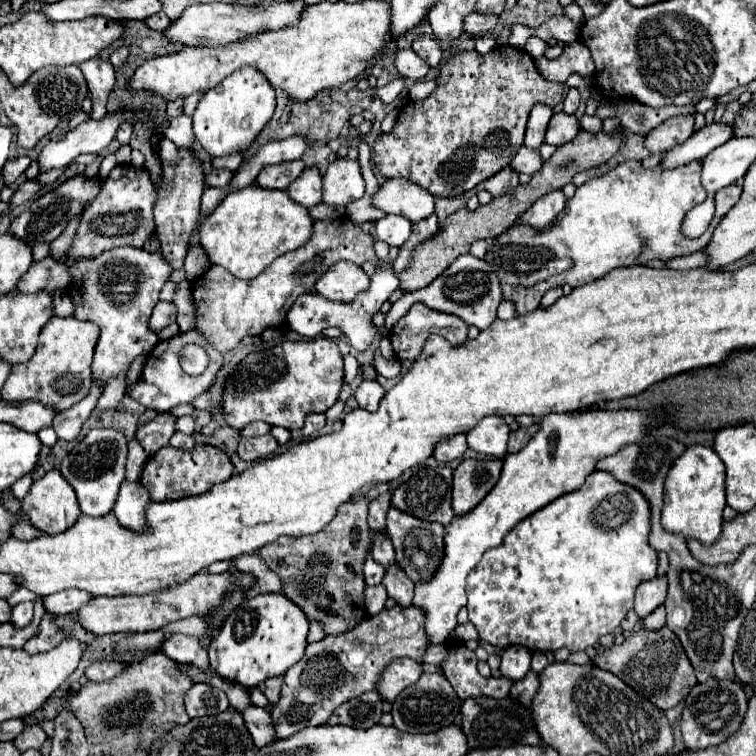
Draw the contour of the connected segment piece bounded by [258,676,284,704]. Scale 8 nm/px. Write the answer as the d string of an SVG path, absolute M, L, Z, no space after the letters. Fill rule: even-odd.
M276 676L276 678L272 678L272 680L268 680L268 682L262 682L258 688L262 690L262 694L270 700L270 704L274 704L274 702L278 702L278 696L280 696L280 686L282 686L282 676Z

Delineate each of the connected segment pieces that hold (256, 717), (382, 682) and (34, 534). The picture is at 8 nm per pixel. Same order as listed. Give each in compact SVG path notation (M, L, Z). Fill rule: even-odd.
M252 704L246 710L242 710L242 718L244 718L244 724L258 748L268 746L270 742L276 740L272 734L272 718L270 718L268 710Z
M410 658L392 660L380 674L376 682L376 690L382 700L392 702L404 688L408 688L412 682L416 682L422 674L422 664Z
M18 522L12 526L12 536L18 540L32 540L32 538L38 538L40 532L28 522Z

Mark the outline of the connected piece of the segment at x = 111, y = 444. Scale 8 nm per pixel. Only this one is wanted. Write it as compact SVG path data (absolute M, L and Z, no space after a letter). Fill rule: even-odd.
M96 428L90 430L64 458L62 462L62 476L68 480L68 484L74 488L78 496L78 504L82 514L88 516L104 516L114 508L118 488L122 480L126 478L124 474L124 464L126 464L126 438L122 432L112 430L112 428Z

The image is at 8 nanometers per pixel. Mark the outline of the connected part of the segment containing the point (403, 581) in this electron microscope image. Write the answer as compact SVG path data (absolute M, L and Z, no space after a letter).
M390 564L386 568L384 580L382 584L388 590L388 596L394 598L400 606L408 608L412 606L412 598L414 598L414 582L404 574L404 570L400 570L398 564Z

